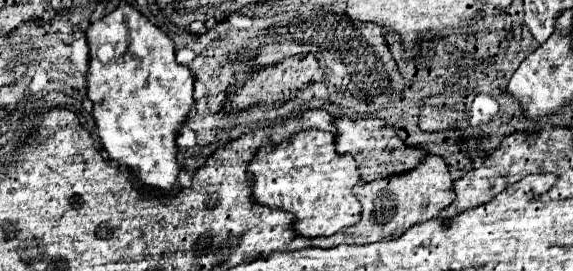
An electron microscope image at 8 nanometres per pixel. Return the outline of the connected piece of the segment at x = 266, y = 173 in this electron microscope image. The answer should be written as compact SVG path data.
M301 131L295 137L279 145L265 145L259 149L255 159L249 163L249 173L253 175L251 193L255 203L269 209L283 209L295 217L293 231L303 237L323 237L333 235L345 227L355 225L361 219L361 203L353 195L353 185L361 179L357 165L351 155L341 155L335 149L335 135L325 131Z

